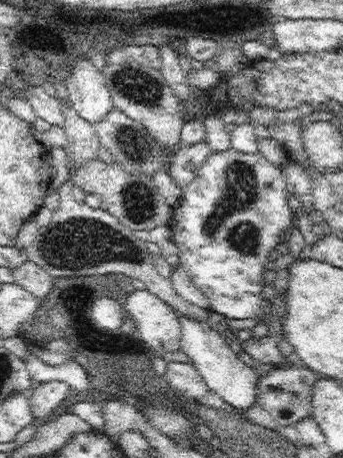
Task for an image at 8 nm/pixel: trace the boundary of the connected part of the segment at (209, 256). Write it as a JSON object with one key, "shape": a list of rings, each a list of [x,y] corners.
{"shape":[[[232,147],[224,152],[218,151],[216,154],[210,154],[208,159],[198,167],[195,174],[194,181],[182,188],[182,201],[180,206],[172,209],[173,215],[170,217],[170,227],[172,228],[174,237],[174,243],[177,249],[178,257],[180,258],[181,267],[188,272],[188,275],[194,280],[196,286],[198,286],[204,295],[208,298],[210,304],[209,310],[211,312],[222,313],[228,317],[228,319],[254,319],[256,323],[268,319],[269,329],[272,329],[273,333],[284,334],[284,315],[282,311],[279,311],[276,316],[270,316],[272,311],[272,302],[268,303],[262,295],[262,289],[264,289],[264,272],[272,265],[270,262],[270,253],[276,249],[279,245],[284,245],[284,239],[287,235],[287,231],[294,227],[296,222],[295,213],[290,209],[288,204],[289,191],[287,189],[286,181],[284,181],[284,175],[281,173],[278,167],[274,166],[274,163],[268,162],[260,153],[256,154],[242,154]]]}

